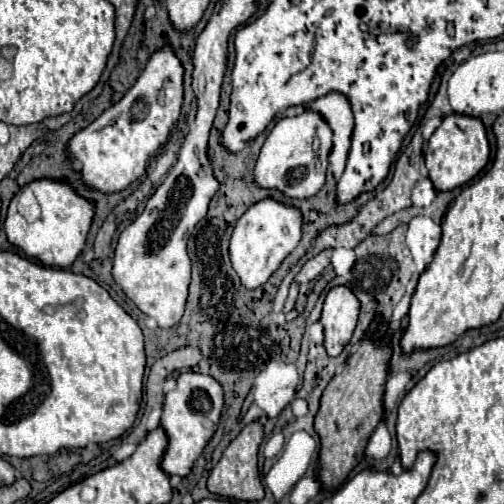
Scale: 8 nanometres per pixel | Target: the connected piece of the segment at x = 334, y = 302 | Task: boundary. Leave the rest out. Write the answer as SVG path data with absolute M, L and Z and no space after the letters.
M334 287L324 303L320 323L324 325L324 347L330 357L338 357L350 341L360 313L360 303L348 287Z

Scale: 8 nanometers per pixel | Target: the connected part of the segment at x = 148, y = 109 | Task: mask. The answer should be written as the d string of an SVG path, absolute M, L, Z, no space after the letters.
M170 47L156 51L132 89L98 119L74 133L68 141L66 155L80 165L80 179L100 193L118 193L132 181L140 179L150 161L160 155L174 123L180 117L182 105L182 77L180 59Z

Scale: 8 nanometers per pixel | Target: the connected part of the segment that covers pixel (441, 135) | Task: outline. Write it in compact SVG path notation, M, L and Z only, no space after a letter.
M450 113L448 117L442 119L442 125L430 137L424 157L426 157L428 177L434 183L436 191L452 191L468 183L486 167L490 157L490 145L482 121L478 117Z

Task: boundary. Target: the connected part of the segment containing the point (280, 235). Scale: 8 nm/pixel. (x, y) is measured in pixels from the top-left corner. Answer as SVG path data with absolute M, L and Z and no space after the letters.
M264 199L254 203L236 223L234 233L230 237L230 263L240 277L242 287L258 289L262 287L280 263L294 251L302 237L302 215L298 209L282 205L274 199Z

